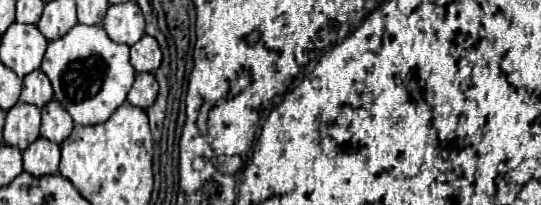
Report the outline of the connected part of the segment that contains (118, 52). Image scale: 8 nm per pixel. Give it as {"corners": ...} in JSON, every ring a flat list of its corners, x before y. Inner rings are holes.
{"corners":[[83,23,71,27,63,37,49,41,41,69,53,85,55,99,71,113,77,125,105,123,125,103,135,79,135,69,129,63,129,47,111,41,103,27]]}

